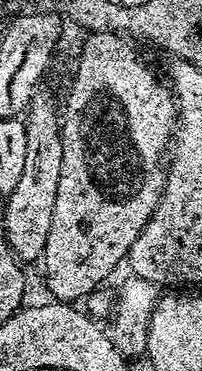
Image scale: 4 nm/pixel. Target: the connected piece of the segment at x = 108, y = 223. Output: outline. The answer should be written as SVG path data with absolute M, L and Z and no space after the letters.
M93 32L88 37L69 82L65 110L63 106L59 192L55 192L55 212L51 212L51 232L47 232L43 255L48 297L70 304L80 303L80 298L107 281L109 273L126 261L131 244L157 207L165 175L163 166L161 170L161 152L164 148L166 151L175 118L170 91L157 83L156 76L137 59L120 33Z

